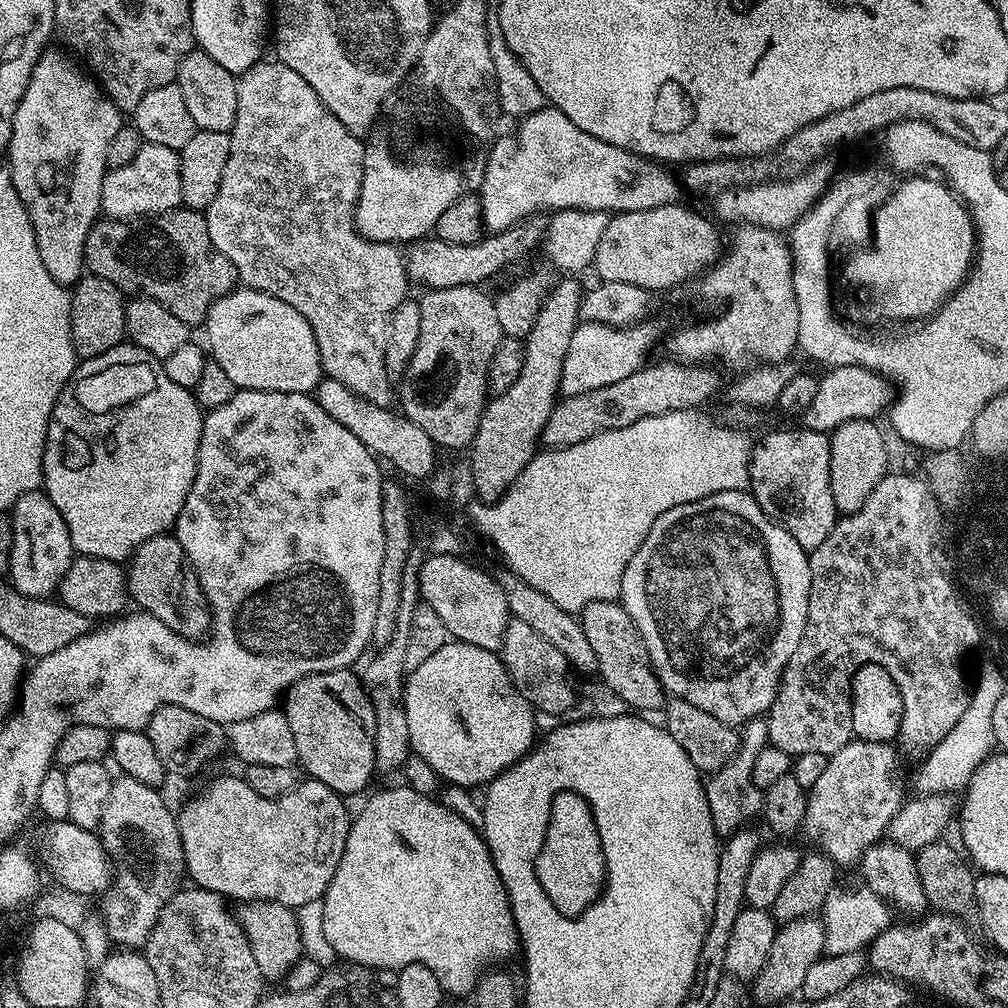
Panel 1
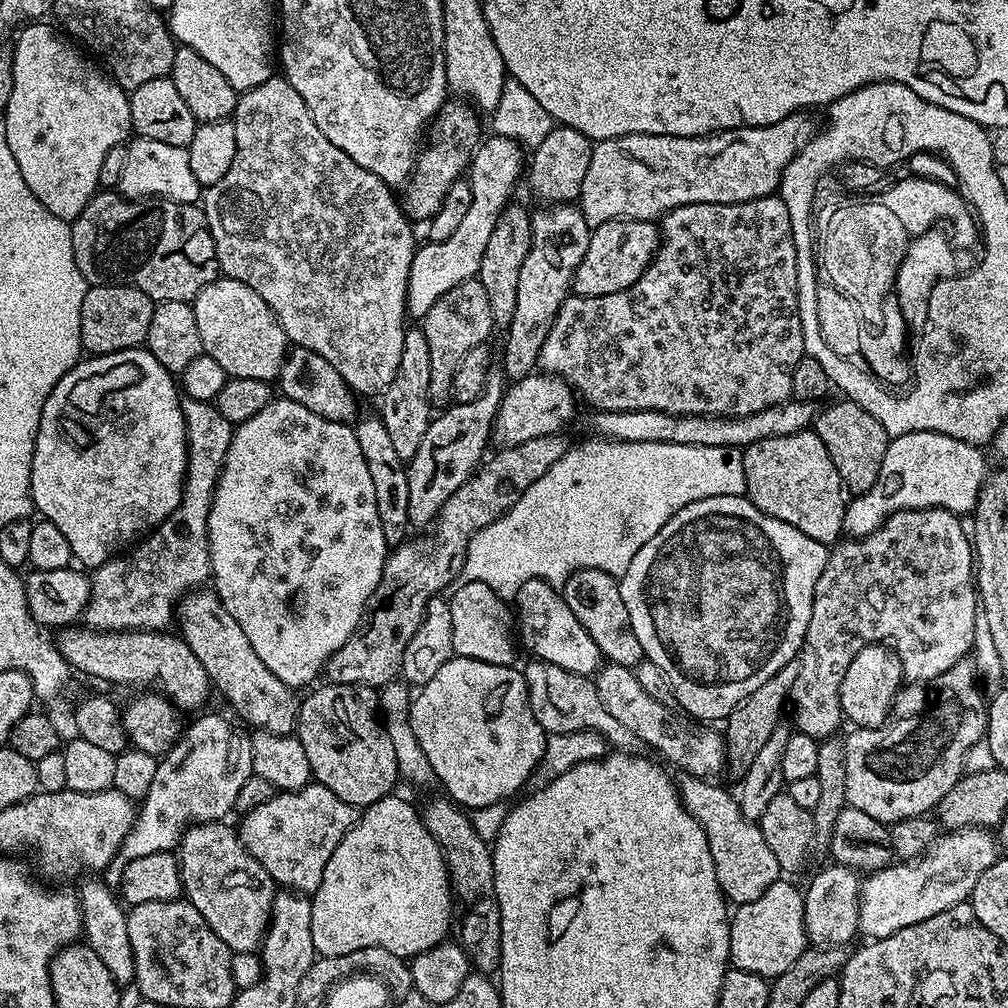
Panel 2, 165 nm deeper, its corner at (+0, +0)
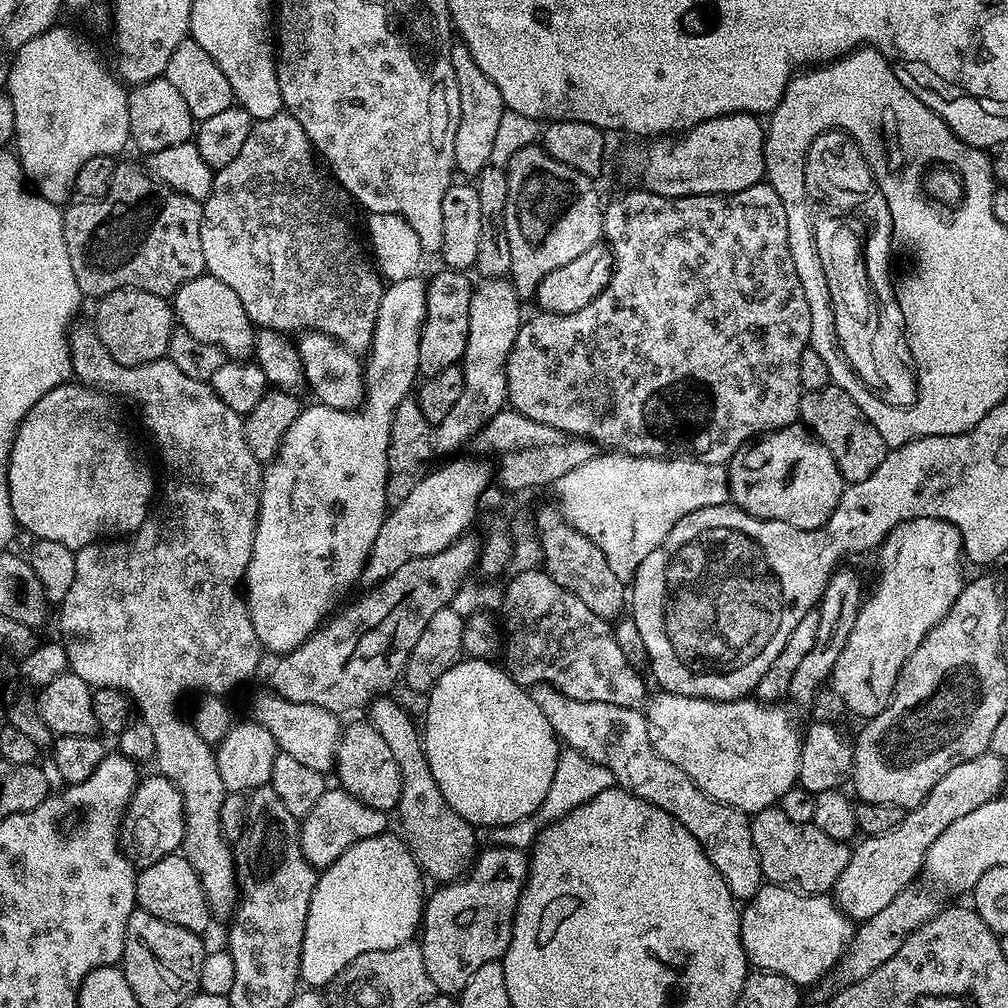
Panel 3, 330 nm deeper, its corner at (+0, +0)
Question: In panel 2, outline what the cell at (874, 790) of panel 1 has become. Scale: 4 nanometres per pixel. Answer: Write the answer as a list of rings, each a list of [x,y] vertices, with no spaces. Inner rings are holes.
[[[971,659],[959,660],[946,674],[938,674],[938,678],[923,682],[908,682],[896,693],[896,701],[892,703],[892,711],[889,712],[886,722],[877,728],[858,728],[853,727],[852,733],[844,736],[846,746],[846,798],[847,807],[862,810],[862,814],[870,814],[870,818],[882,821],[886,826],[897,824],[899,820],[914,818],[931,813],[946,794],[950,794],[950,786],[954,786],[960,781],[961,776],[965,775],[966,754],[970,746],[974,746],[978,741],[985,739],[988,730],[988,700],[986,699],[985,689],[978,679],[975,663]]]

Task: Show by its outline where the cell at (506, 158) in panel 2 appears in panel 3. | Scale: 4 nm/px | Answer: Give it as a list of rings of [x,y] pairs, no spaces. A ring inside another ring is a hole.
[[[415,275],[393,280],[385,287],[382,302],[378,302],[374,336],[364,364],[366,395],[359,409],[351,412],[334,410],[315,402],[309,403],[309,408],[308,405],[301,407],[298,418],[294,418],[280,440],[280,451],[263,469],[252,557],[244,575],[242,595],[254,634],[258,634],[258,642],[265,653],[292,652],[306,643],[333,611],[332,603],[364,575],[374,538],[378,538],[378,530],[382,530],[389,507],[386,498],[388,443],[394,410],[398,408],[398,402],[407,399],[413,391],[420,370],[418,342],[426,318],[428,289],[427,283],[420,279]]]

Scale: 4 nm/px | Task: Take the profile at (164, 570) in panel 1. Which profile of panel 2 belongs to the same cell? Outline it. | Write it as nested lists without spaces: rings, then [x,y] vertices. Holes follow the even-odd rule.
[[[193,590],[180,601],[174,613],[178,624],[180,620],[180,639],[194,650],[194,658],[202,662],[202,670],[211,678],[213,689],[228,699],[229,706],[249,724],[249,729],[279,736],[293,735],[296,715],[300,713],[297,693],[266,670],[266,662],[254,654],[250,638],[242,634],[242,626],[238,626],[230,610],[222,606],[215,591],[204,591]]]

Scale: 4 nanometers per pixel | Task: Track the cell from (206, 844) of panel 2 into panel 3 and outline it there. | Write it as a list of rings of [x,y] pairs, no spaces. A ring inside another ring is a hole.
[[[79,326],[71,329],[68,338],[68,349],[72,351],[72,375],[81,384],[87,384],[89,388],[98,388],[102,392],[107,392],[113,397],[121,398],[125,396],[128,400],[133,400],[140,407],[140,416],[144,419],[144,428],[152,432],[152,440],[156,443],[156,452],[160,455],[160,464],[164,467],[164,481],[158,484],[158,507],[149,515],[148,519],[142,522],[138,531],[131,533],[127,538],[116,538],[111,542],[97,542],[88,544],[76,552],[76,565],[74,566],[74,582],[70,582],[70,590],[66,590],[66,598],[59,601],[60,608],[60,636],[59,643],[64,645],[66,658],[71,675],[82,678],[93,689],[98,688],[116,688],[119,692],[124,692],[132,701],[135,711],[143,720],[156,739],[156,755],[154,764],[157,764],[159,775],[166,777],[182,794],[184,803],[184,842],[182,845],[182,855],[194,866],[194,870],[200,876],[202,890],[206,894],[209,913],[220,920],[227,921],[232,913],[236,911],[236,902],[238,899],[238,889],[236,886],[236,862],[233,849],[229,841],[225,840],[220,832],[220,807],[226,795],[226,789],[222,782],[222,774],[218,770],[218,762],[213,745],[202,742],[198,730],[192,725],[191,719],[183,716],[176,709],[176,703],[180,700],[183,692],[192,692],[197,688],[200,694],[225,694],[231,690],[235,684],[240,684],[243,680],[248,680],[256,672],[256,667],[260,664],[262,649],[258,642],[258,634],[254,634],[254,626],[250,622],[248,606],[242,595],[242,585],[244,575],[248,569],[248,563],[252,557],[252,543],[254,542],[254,533],[256,532],[256,515],[260,505],[260,477],[262,475],[262,464],[250,454],[250,446],[246,446],[244,437],[244,421],[237,412],[230,410],[218,394],[214,394],[211,383],[199,380],[198,378],[186,378],[178,366],[170,359],[155,360],[149,364],[143,364],[137,368],[127,368],[114,358],[102,346],[102,338],[98,338],[95,328]]]

